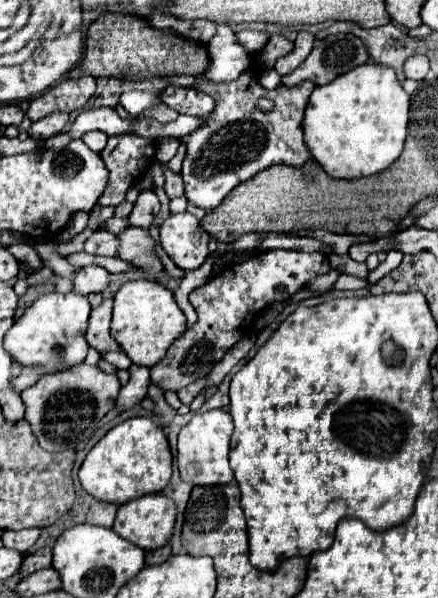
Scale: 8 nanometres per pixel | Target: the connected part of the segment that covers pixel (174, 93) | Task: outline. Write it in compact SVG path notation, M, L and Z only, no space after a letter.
M166 86L164 88L164 104L178 114L192 114L192 116L204 116L214 112L214 98L202 90L196 88L178 88L178 86Z

